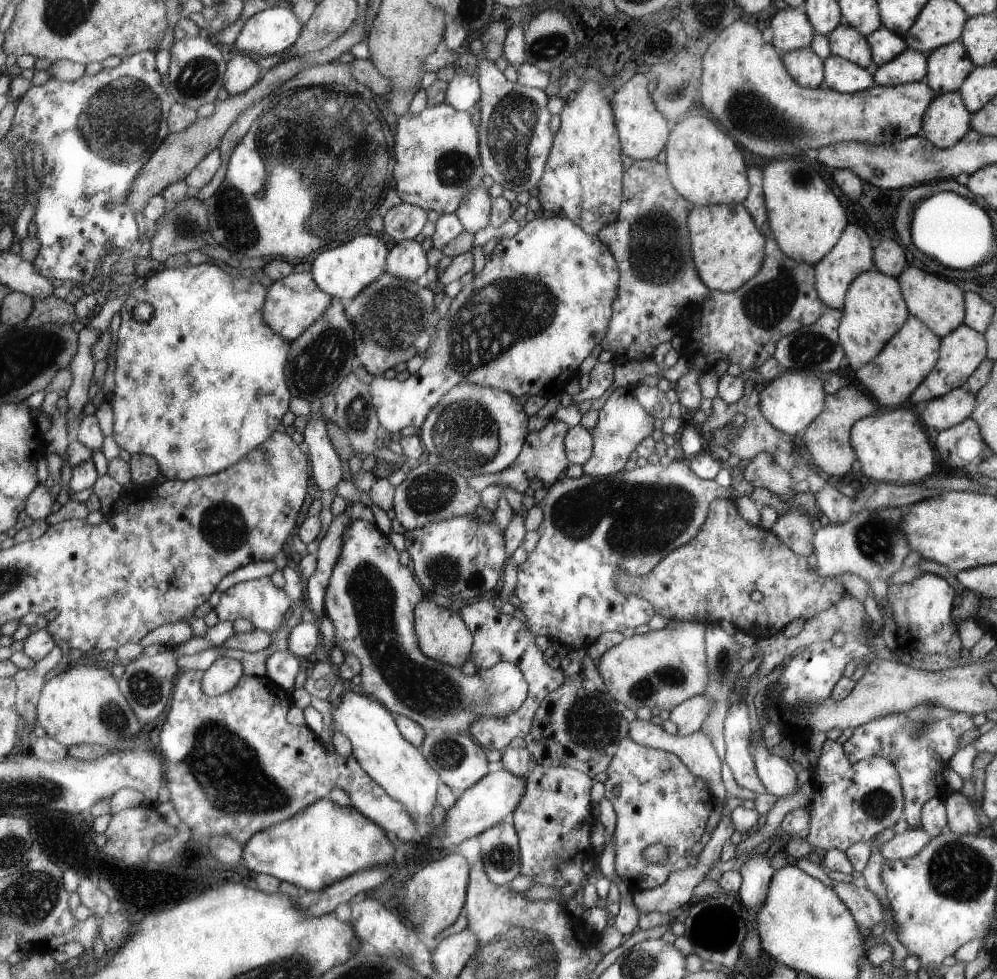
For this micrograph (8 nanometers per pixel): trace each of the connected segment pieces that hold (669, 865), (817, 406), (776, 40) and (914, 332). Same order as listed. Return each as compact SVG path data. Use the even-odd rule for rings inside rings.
M629 736L620 741L620 748L616 751L615 758L608 769L608 778L603 784L604 796L612 802L617 814L614 840L612 840L616 850L615 870L618 878L628 887L630 894L634 895L635 892L663 885L676 870L684 870L689 861L686 860L686 854L692 848L692 844L698 842L700 836L704 834L706 820L714 808L711 787L702 778L696 778L687 766L684 766L683 760L675 754L642 746ZM658 842L668 848L668 858L664 864L650 864L642 856L642 852Z
M781 371L770 384L760 387L758 396L761 399L759 405L764 418L768 419L776 430L792 437L807 428L823 412L824 398L827 398L824 394L823 376L799 371Z
M788 6L778 10L773 16L771 27L774 32L772 46L784 54L810 47L815 37L815 27L810 19L796 7Z
M912 315L912 318L908 318L908 326L904 326L904 330L900 330L900 334L892 338L892 342L887 342L888 346L884 346L884 354L878 354L866 366L857 370L856 378L881 406L902 407L939 362L942 342L927 323Z

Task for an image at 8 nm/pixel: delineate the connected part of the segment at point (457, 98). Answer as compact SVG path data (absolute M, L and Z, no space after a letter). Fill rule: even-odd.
M457 69L456 74L448 83L445 103L456 107L456 110L468 111L480 99L481 88L476 76Z

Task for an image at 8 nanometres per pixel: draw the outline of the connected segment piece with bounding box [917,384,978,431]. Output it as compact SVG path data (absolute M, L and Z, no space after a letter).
M965 384L943 397L925 402L917 411L928 428L941 431L951 429L970 418L977 404L976 394Z

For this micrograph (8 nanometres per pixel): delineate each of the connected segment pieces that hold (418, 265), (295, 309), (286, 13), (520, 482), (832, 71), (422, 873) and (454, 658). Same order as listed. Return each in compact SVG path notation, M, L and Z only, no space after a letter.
M406 239L396 243L388 254L388 270L385 272L408 282L417 282L423 281L428 267L422 244L414 239Z
M311 272L292 273L282 280L273 282L268 288L268 300L264 305L264 315L268 326L291 341L299 337L299 333L306 333L328 309L334 298L324 291L315 281Z
M268 8L254 14L234 42L235 50L253 57L272 56L289 48L299 40L302 30L300 18L290 8Z
M552 418L540 431L532 431L528 434L527 442L524 445L523 452L519 457L506 466L504 470L494 474L478 475L476 478L467 478L471 484L472 490L481 492L486 487L497 486L501 491L514 490L514 492L524 493L530 486L530 481L534 478L540 478L547 488L554 484L564 470L570 464L565 452L565 436L568 434L570 426L568 424Z
M830 54L823 59L824 80L822 86L840 93L854 94L875 85L872 69L865 69L848 59Z
M450 852L442 859L429 860L419 866L410 882L408 882L408 886L406 886L406 890L408 890L406 899L422 894L422 896L426 896L428 902L432 902L432 910L428 910L430 918L424 922L420 932L434 938L442 930L446 930L454 924L460 910L462 910L462 906L464 906L464 900L467 900L466 886L468 885L468 862L466 862L464 856L460 856L460 853Z
M427 600L415 606L415 631L419 637L419 646L428 658L453 667L461 668L468 660L470 650L474 648L474 635L458 613L450 612L447 608L438 608Z

